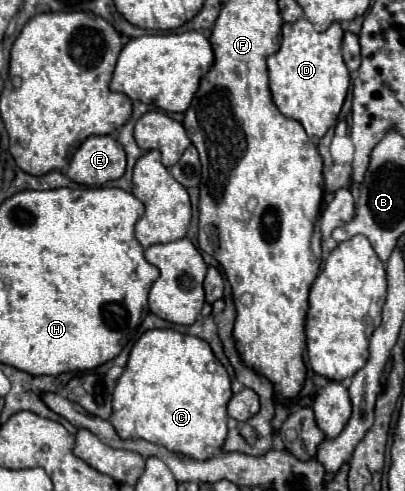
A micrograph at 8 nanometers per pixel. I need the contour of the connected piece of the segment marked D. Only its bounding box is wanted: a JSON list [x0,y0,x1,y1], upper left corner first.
[268,19,350,137]

